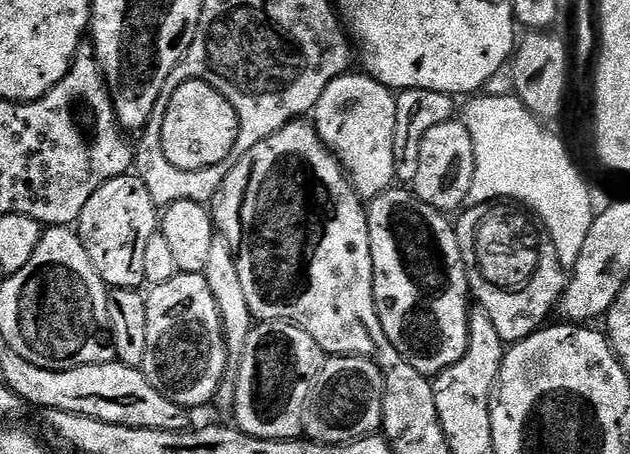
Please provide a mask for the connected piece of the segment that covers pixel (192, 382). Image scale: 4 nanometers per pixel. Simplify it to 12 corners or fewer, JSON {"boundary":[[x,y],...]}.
{"boundary":[[205,274],[146,296],[141,371],[187,409],[232,356]]}

